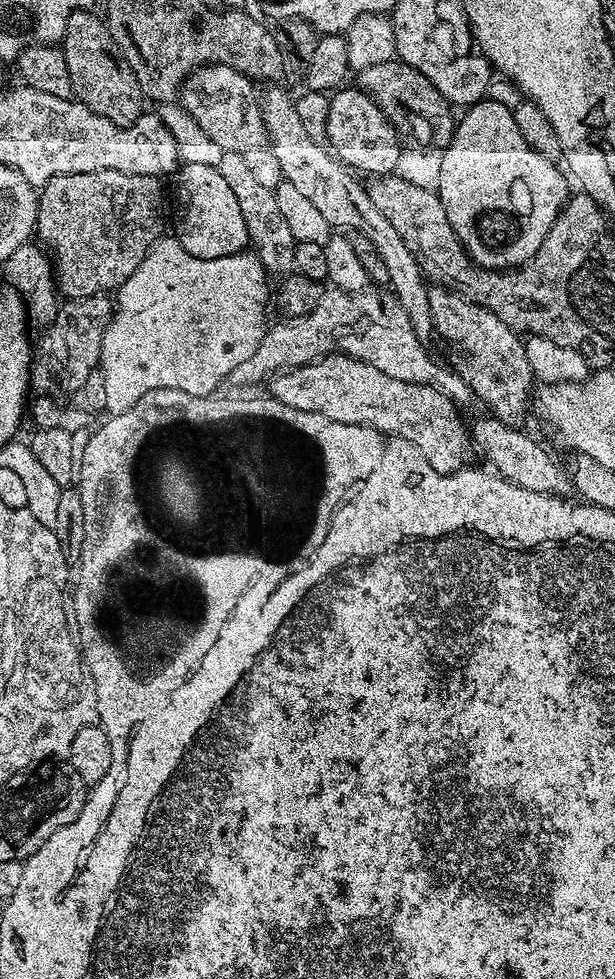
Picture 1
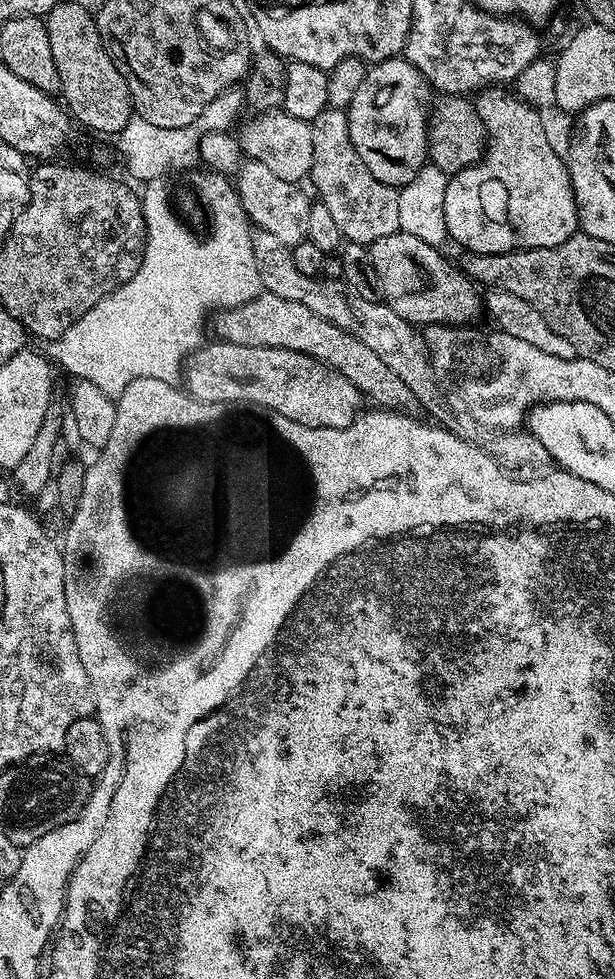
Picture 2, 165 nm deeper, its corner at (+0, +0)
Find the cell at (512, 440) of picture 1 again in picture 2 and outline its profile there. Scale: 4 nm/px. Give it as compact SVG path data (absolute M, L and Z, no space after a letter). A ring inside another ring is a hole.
M261 291L259 296L242 306L225 308L215 313L214 324L215 320L217 341L238 346L262 346L301 352L350 378L350 382L354 382L354 386L381 409L405 414L421 411L420 402L410 386L406 386L406 382L402 382L402 378L398 378L398 374L394 374L394 370L390 370L390 366L386 366L386 362L382 362L382 358L378 358L378 354L370 350L370 346L358 342L358 338L354 338L346 330L326 322L326 318L318 318L318 314L302 306L302 302L290 302L286 298L278 298L278 294Z

